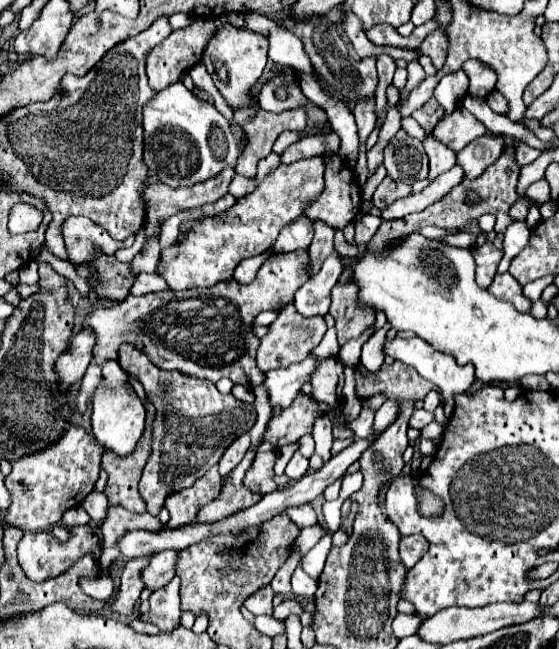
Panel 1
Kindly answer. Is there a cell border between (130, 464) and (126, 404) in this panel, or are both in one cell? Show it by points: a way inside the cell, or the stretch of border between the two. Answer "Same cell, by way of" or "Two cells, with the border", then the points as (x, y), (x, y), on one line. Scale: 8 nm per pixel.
Two cells, with the border (104, 448), (109, 448), (117, 455), (122, 456), (133, 452), (145, 428), (146, 411), (143, 402)

